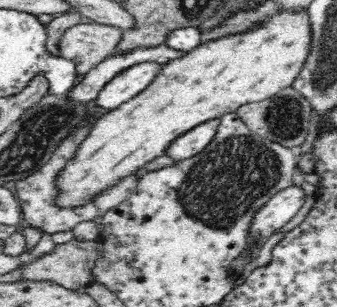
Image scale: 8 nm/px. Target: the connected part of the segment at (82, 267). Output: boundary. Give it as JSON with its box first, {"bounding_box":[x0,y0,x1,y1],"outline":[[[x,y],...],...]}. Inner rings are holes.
{"bounding_box":[21,238,100,290],"outline":[[[73,238],[67,243],[57,244],[51,253],[46,254],[45,257],[31,262],[29,265],[21,268],[22,280],[24,281],[56,281],[66,289],[83,290],[92,282],[93,268],[97,264],[98,257],[100,257],[97,249],[97,241],[81,241]]]}

